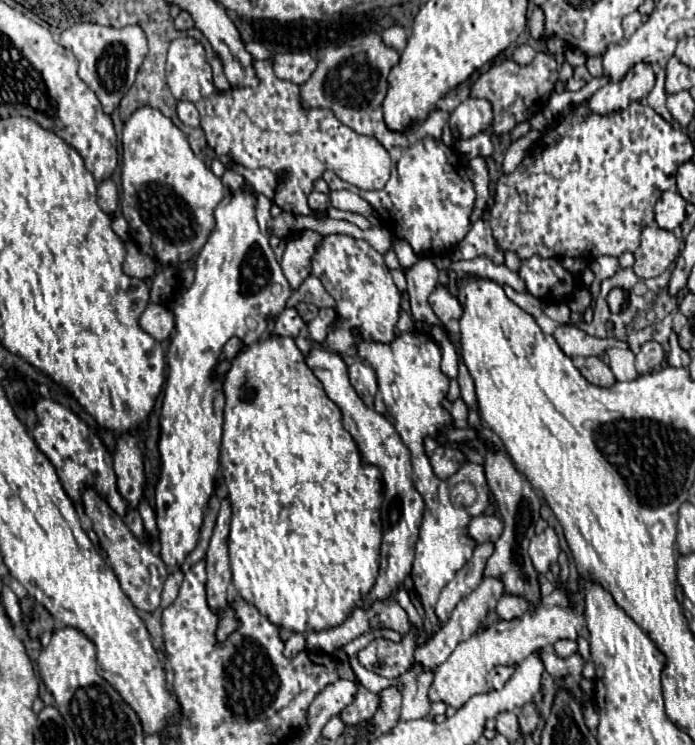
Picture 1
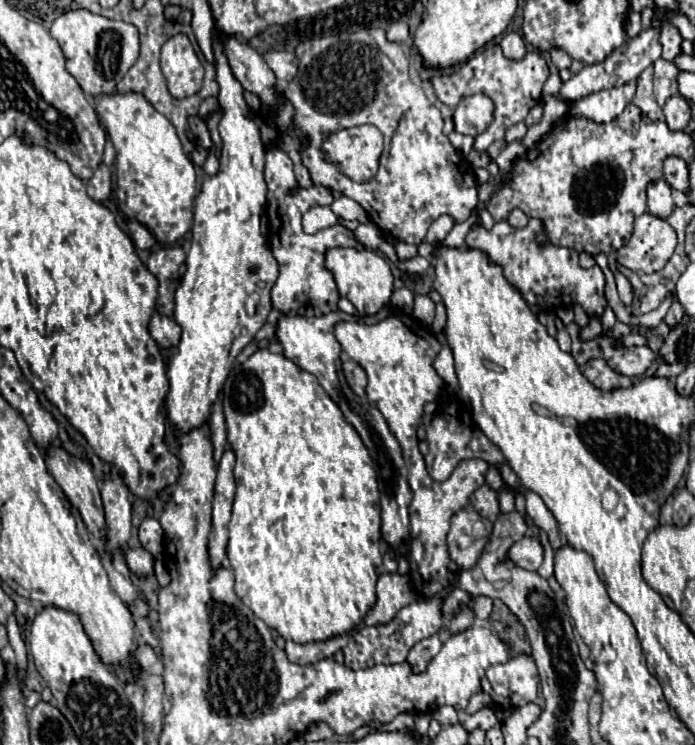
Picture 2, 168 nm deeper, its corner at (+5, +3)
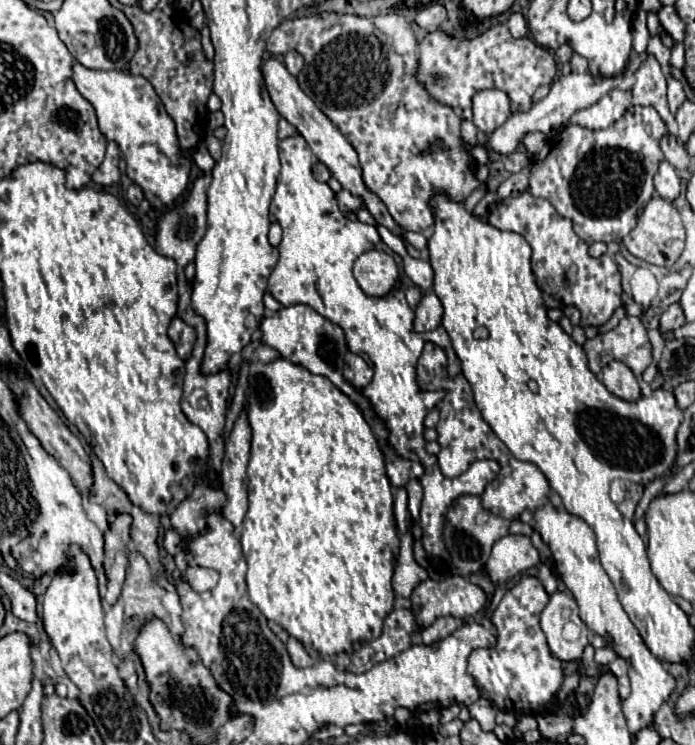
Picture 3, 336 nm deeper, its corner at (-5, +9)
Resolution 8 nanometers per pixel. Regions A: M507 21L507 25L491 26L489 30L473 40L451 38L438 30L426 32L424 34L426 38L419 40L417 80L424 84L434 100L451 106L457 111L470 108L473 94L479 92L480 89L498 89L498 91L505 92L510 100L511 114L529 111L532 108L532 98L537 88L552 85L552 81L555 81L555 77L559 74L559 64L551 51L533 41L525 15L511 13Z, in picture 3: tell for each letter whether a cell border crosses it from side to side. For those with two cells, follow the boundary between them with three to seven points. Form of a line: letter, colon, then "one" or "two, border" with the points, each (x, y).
A: two, border (507, 25), (509, 32), (514, 37), (529, 36)

